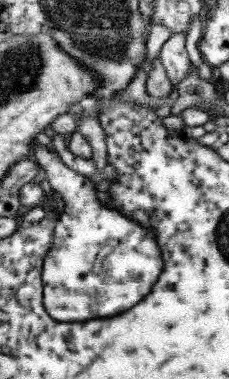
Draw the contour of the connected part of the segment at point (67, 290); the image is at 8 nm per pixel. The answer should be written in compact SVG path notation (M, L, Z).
M44 144L34 146L32 158L44 168L48 174L48 188L58 192L64 198L66 210L62 218L58 220L52 250L44 262L44 304L48 314L56 322L90 322L98 318L108 318L108 316L118 316L130 308L134 308L144 296L148 296L158 282L162 270L164 270L164 256L160 250L160 242L156 232L148 232L148 228L140 226L132 218L126 218L118 210L110 208L112 204L100 202L98 200L98 190L94 182L88 180L88 176L82 176L80 172L72 170L64 158L58 152L48 150Z

